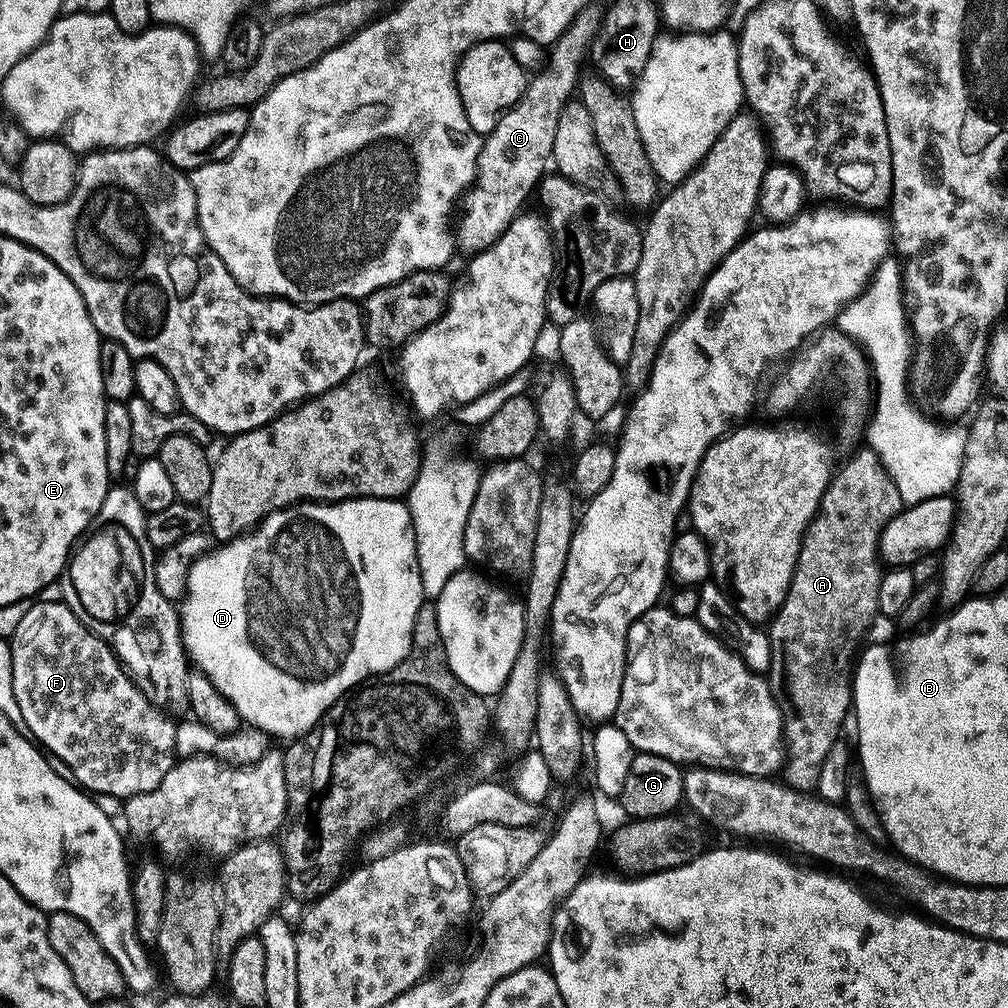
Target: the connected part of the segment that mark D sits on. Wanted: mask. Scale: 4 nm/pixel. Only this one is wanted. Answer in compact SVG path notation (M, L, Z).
M365 496L358 500L338 500L329 504L320 504L312 512L313 505L308 502L301 502L292 505L290 508L280 508L276 512L272 512L259 526L249 531L243 536L237 536L235 540L221 543L219 546L213 547L202 558L198 558L190 570L190 578L188 579L188 595L182 601L182 611L180 612L180 630L184 642L185 653L193 665L199 671L205 672L214 682L216 689L232 703L234 710L240 716L241 721L245 725L261 728L268 733L269 737L288 736L287 738L299 738L305 732L311 730L319 720L322 719L328 707L341 696L352 691L358 684L363 684L372 679L374 676L380 676L383 672L389 672L394 666L398 666L398 662L402 662L402 658L406 658L408 651L412 649L412 631L414 630L414 614L418 614L420 607L426 602L424 591L422 590L422 578L420 571L416 565L416 535L412 529L412 519L410 518L410 510L407 503L403 499L395 500L379 500L373 496Z

